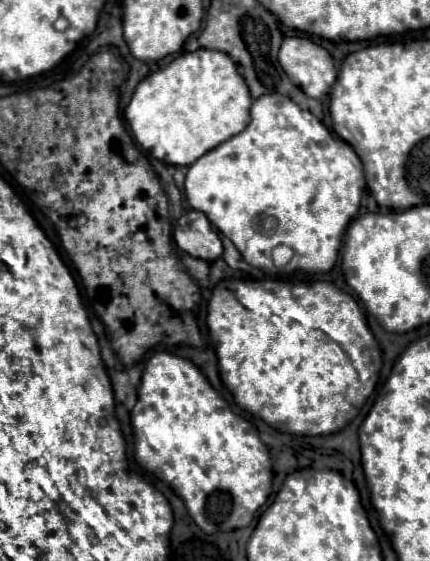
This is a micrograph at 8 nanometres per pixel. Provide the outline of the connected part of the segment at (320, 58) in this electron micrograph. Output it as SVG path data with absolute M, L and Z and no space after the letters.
M291 36L283 40L279 64L289 80L297 84L309 98L327 96L337 78L331 54L305 36Z

